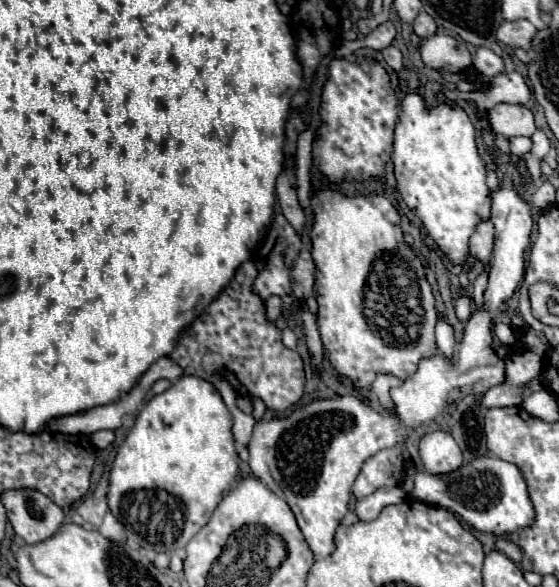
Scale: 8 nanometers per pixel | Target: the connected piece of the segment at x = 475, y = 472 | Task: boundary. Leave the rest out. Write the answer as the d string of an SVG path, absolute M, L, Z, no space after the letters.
M475 457L451 473L423 473L415 465L411 465L407 473L413 477L413 499L453 511L475 531L507 535L533 525L535 509L527 493L527 483L517 465L499 457Z

